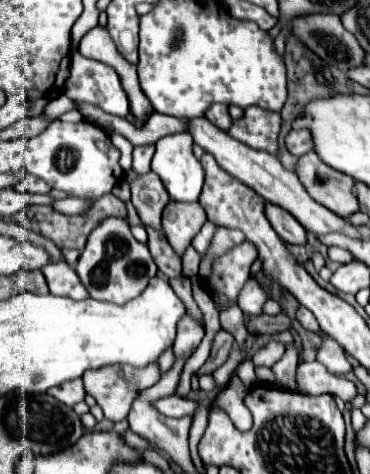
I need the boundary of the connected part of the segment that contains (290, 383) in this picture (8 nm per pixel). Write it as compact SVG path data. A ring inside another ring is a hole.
M287 345L287 351L285 351L285 355L281 357L281 361L277 361L277 365L273 367L273 373L277 375L277 379L281 381L281 385L283 385L287 391L293 391L293 393L299 393L299 395L307 395L307 393L301 391L299 385L297 385L297 379L295 379L297 365L299 365L299 359L297 359L295 347L293 347L293 345Z

